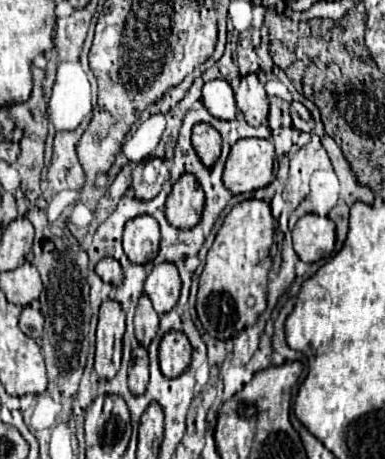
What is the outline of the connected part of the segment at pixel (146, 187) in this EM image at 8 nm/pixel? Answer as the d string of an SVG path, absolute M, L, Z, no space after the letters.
M147 158L139 162L133 170L133 182L131 182L135 198L139 200L155 198L155 194L159 194L159 190L167 180L169 180L169 170L161 158Z

